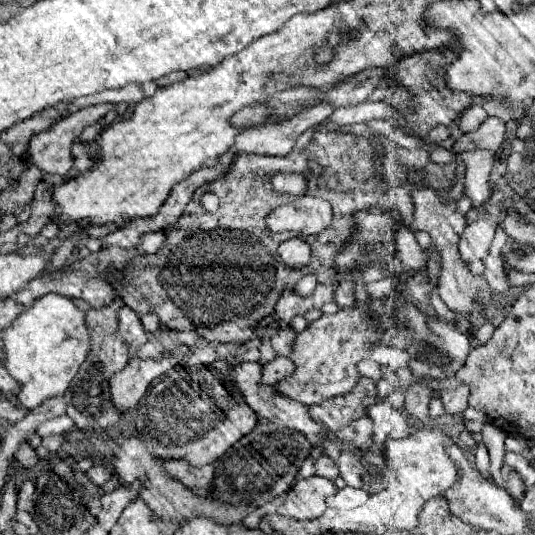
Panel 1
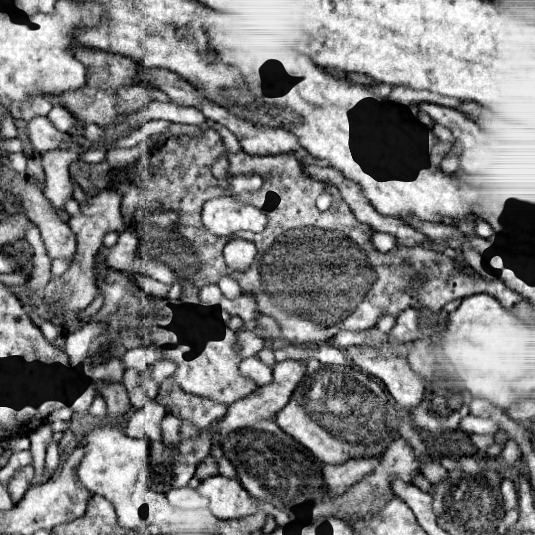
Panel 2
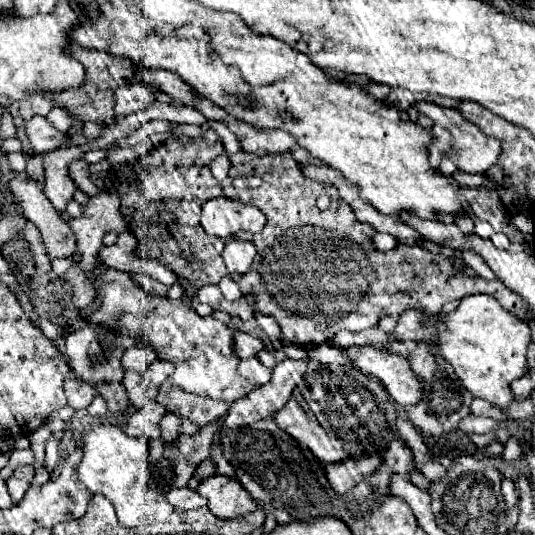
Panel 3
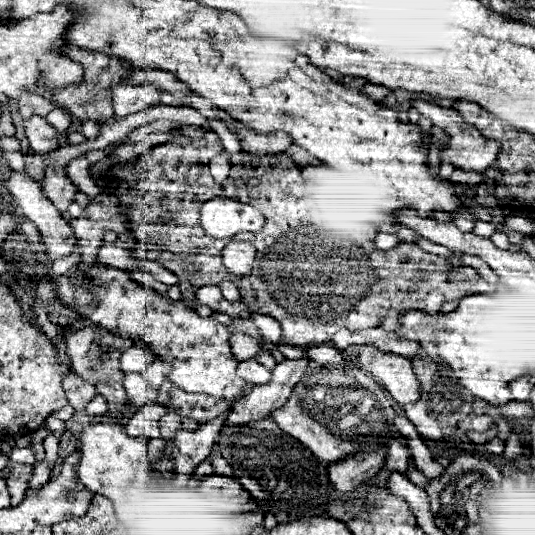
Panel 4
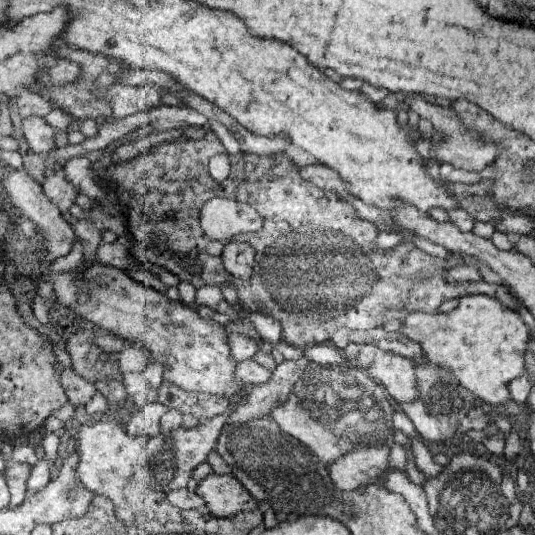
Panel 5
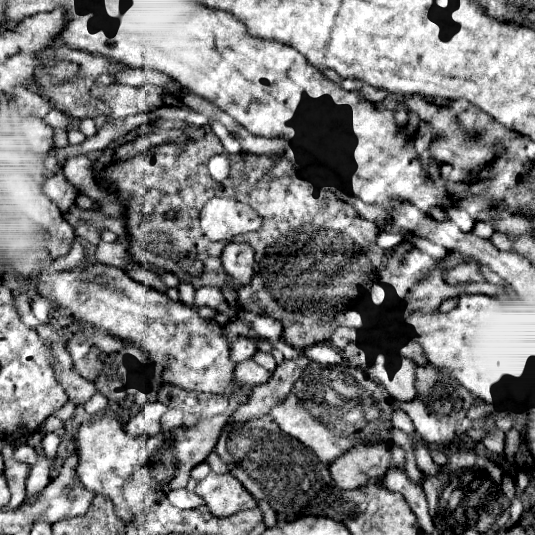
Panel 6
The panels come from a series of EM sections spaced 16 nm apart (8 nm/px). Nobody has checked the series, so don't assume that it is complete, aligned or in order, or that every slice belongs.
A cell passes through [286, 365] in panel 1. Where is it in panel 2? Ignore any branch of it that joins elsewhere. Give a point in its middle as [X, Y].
[253, 368]

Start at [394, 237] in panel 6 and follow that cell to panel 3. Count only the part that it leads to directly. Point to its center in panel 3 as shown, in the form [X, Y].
[383, 242]

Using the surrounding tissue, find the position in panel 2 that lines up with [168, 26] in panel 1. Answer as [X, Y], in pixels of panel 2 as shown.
[366, 26]

